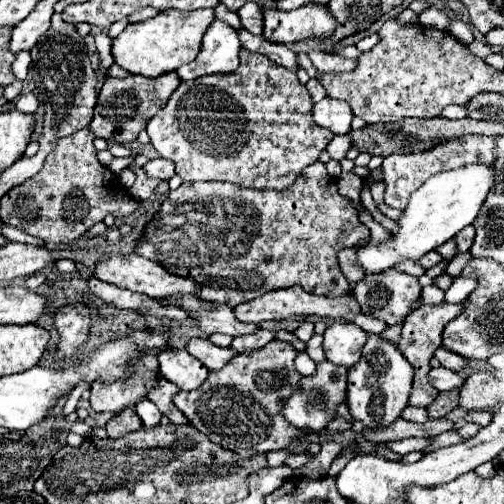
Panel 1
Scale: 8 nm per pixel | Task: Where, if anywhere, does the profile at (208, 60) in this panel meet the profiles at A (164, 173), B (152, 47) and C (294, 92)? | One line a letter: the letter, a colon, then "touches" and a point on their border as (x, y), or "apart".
A: apart
B: touches (199, 49)
C: touches (216, 72)

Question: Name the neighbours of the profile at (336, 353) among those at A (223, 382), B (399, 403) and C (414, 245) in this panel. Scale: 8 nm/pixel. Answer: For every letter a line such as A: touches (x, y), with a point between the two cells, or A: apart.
A: apart
B: touches (361, 351)
C: apart

